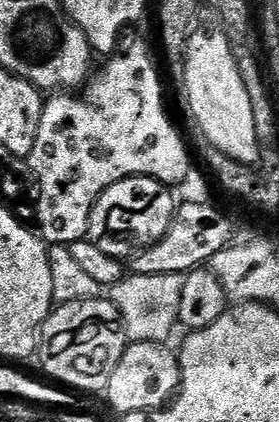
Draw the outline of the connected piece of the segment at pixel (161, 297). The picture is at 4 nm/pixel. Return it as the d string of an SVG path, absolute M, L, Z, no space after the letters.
M127 274L109 288L108 298L116 305L130 343L161 343L173 333L178 323L178 310L182 296L181 275Z

